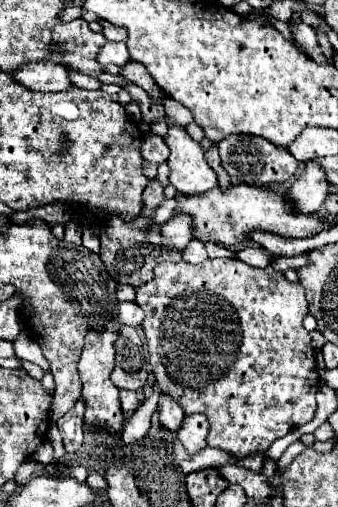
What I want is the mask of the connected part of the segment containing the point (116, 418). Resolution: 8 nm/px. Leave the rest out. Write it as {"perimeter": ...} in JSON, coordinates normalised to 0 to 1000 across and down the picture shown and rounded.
{"perimeter":[[[349,611],[331,615],[331,631],[302,647],[302,655],[290,659],[254,659],[254,675],[249,675],[249,690],[243,690],[243,706],[231,714],[231,734],[243,746],[243,781],[254,789],[254,832],[272,836],[296,836],[296,840],[320,840],[337,848],[361,844],[361,805],[355,805],[355,785],[349,785],[349,765],[331,757],[325,738],[337,730],[337,679],[349,667],[349,643],[337,635],[337,627],[349,623]]]}

